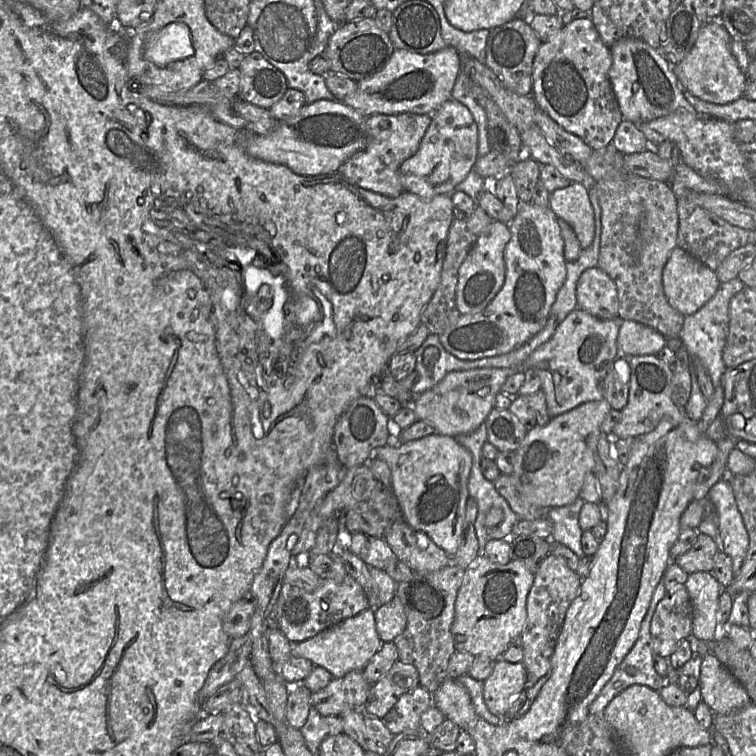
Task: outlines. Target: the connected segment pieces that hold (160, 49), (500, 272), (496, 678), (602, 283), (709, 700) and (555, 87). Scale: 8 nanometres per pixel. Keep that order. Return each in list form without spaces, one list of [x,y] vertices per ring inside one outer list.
[[[172,23],[154,33],[144,49],[144,57],[159,67],[183,60],[194,54],[191,33],[182,23]]]
[[[493,220],[471,247],[458,270],[456,303],[461,315],[482,311],[503,286],[505,279],[504,249],[510,237],[509,225]]]
[[[500,658],[483,682],[484,701],[490,712],[505,717],[512,702],[526,689],[527,671],[523,662],[511,663]]]
[[[599,266],[588,268],[580,275],[576,299],[578,308],[598,319],[619,318],[616,285]]]
[[[712,653],[703,657],[699,691],[702,701],[714,714],[727,714],[752,702],[741,683]]]
[[[590,17],[571,21],[542,42],[533,62],[531,95],[539,109],[547,113],[566,131],[580,137],[592,149],[609,145],[617,127],[624,120],[609,79],[611,65],[610,47],[604,44]]]

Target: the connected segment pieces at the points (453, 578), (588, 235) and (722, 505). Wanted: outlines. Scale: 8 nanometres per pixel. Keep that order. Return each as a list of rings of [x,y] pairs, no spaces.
[[[455,564],[431,572],[414,572],[408,581],[397,583],[397,593],[404,607],[407,624],[395,639],[398,659],[413,664],[419,673],[419,685],[432,694],[448,678],[449,661],[455,653],[451,627],[455,619],[455,604],[465,569]]]
[[[576,182],[550,193],[549,206],[555,215],[573,229],[582,249],[588,248],[595,236],[595,219],[588,191]]]
[[[720,479],[708,491],[707,499],[714,506],[719,519],[719,551],[724,551],[732,559],[732,571],[736,576],[740,572],[749,547],[749,536],[742,516],[738,510],[731,483]]]

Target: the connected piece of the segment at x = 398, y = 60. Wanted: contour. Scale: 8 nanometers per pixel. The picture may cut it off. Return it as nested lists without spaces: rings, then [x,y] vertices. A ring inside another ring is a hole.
[[[455,47],[419,54],[395,49],[388,62],[369,78],[358,82],[357,90],[343,103],[369,117],[374,114],[433,114],[447,100],[461,71],[461,54]]]

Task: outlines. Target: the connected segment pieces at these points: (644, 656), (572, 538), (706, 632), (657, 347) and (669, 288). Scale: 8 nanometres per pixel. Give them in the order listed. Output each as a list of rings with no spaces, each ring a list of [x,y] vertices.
[[[661,579],[658,585],[656,586],[655,591],[652,595],[650,605],[641,623],[639,635],[638,635],[636,642],[634,643],[634,645],[632,646],[628,654],[624,657],[622,662],[617,666],[612,677],[602,688],[599,695],[595,698],[595,700],[589,706],[590,714],[603,713],[604,709],[607,707],[610,701],[617,694],[619,694],[621,691],[623,691],[630,685],[633,685],[633,684],[646,685],[650,687],[651,689],[659,691],[660,688],[666,683],[666,678],[660,676],[656,672],[655,667],[654,667],[654,661],[653,661],[654,652],[651,648],[651,632],[650,632],[651,620],[652,620],[654,611],[659,601],[664,597],[665,593],[666,593],[666,589],[664,586],[664,582]]]
[[[579,496],[572,504],[550,508],[547,513],[547,518],[553,524],[551,540],[567,546],[579,558],[586,556],[581,546],[583,531],[579,525],[579,515],[584,503]]]
[[[695,572],[685,583],[693,606],[692,638],[713,641],[721,634],[717,622],[721,584],[711,572]]]
[[[621,320],[617,337],[619,354],[657,355],[666,346],[666,338],[653,328],[633,320]]]
[[[676,246],[664,266],[662,272],[664,294],[669,304],[684,316],[688,316],[701,308],[716,293],[720,281],[716,273],[704,263]]]

